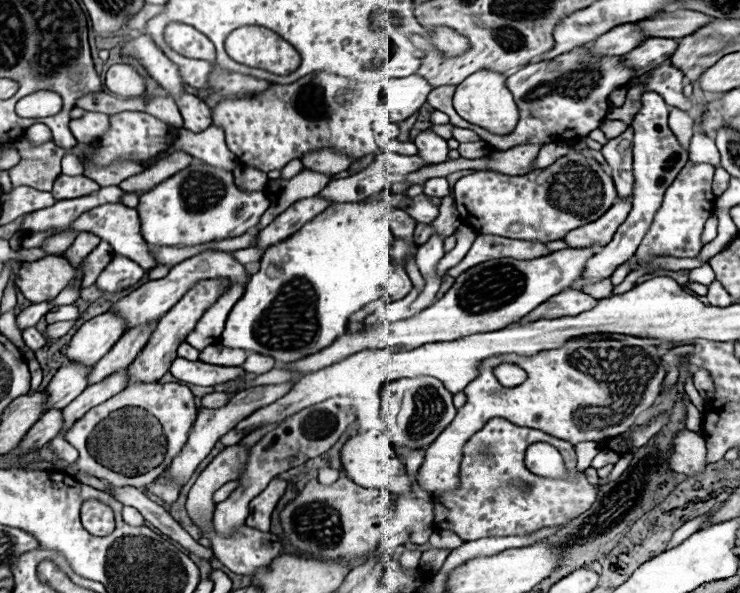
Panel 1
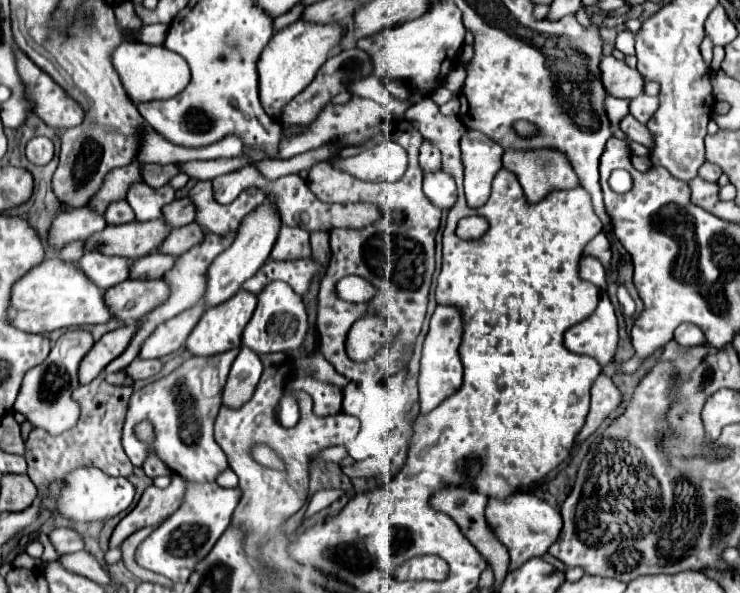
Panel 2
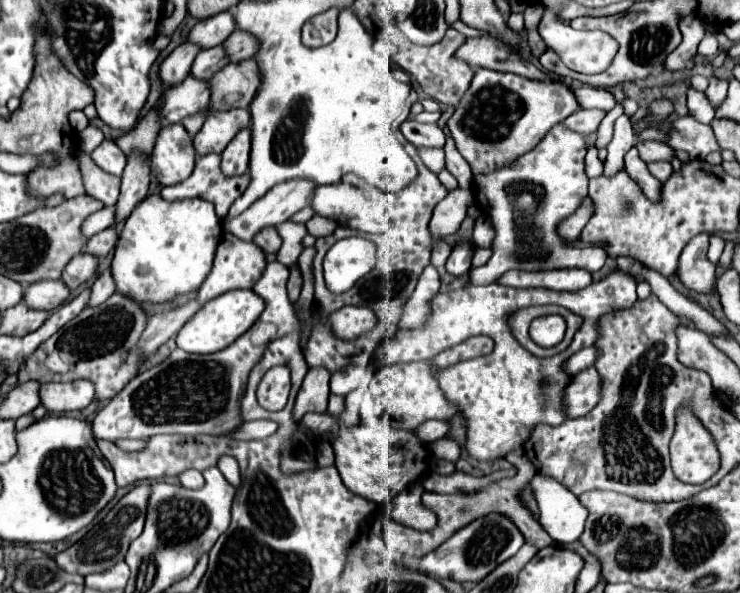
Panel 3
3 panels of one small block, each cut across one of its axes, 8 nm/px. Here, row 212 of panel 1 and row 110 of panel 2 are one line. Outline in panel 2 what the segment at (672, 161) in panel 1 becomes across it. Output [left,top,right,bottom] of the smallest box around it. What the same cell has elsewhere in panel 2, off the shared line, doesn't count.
[630,94,658,122]

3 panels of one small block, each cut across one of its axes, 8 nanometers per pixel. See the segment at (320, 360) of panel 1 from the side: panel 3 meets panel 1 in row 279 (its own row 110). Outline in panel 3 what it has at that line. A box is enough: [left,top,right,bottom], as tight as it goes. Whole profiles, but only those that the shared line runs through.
[448,68,580,174]

